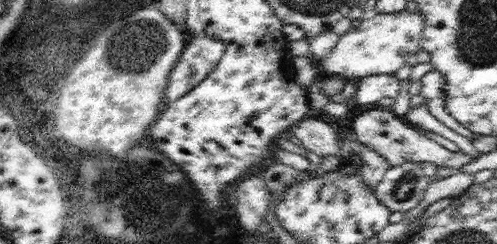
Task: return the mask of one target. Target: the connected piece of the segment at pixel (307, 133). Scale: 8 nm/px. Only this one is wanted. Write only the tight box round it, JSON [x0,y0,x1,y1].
[286,115,342,159]

